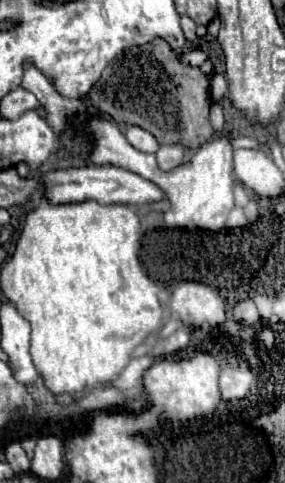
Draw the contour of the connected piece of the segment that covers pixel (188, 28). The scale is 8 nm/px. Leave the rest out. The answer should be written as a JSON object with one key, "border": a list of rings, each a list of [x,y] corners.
{"border":[[[182,16],[180,18],[180,24],[182,24],[182,32],[184,32],[186,40],[188,42],[196,42],[198,38],[196,38],[196,24],[194,24],[194,20],[188,18],[188,16]]]}

